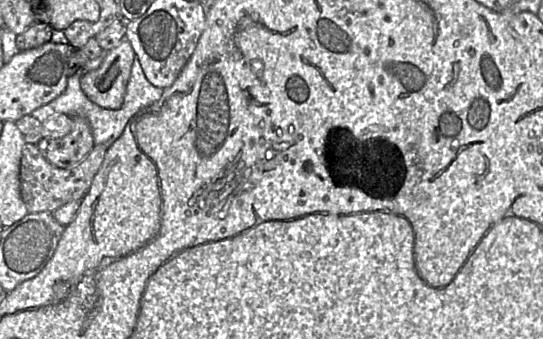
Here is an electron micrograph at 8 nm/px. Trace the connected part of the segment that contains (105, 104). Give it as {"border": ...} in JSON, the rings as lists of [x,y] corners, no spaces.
{"border":[[[124,38],[121,43],[107,52],[100,65],[88,71],[81,78],[81,89],[87,98],[96,105],[107,109],[118,109],[122,106],[131,68],[136,58],[131,43]]]}

